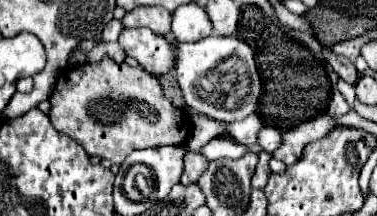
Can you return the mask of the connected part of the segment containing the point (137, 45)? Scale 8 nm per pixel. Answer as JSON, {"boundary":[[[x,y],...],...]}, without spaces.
{"boundary":[[[127,28],[123,30],[121,38],[119,38],[121,46],[125,48],[127,56],[137,58],[137,62],[153,76],[163,76],[163,74],[171,74],[175,68],[175,42],[169,42],[163,36],[153,34],[149,28]]]}

